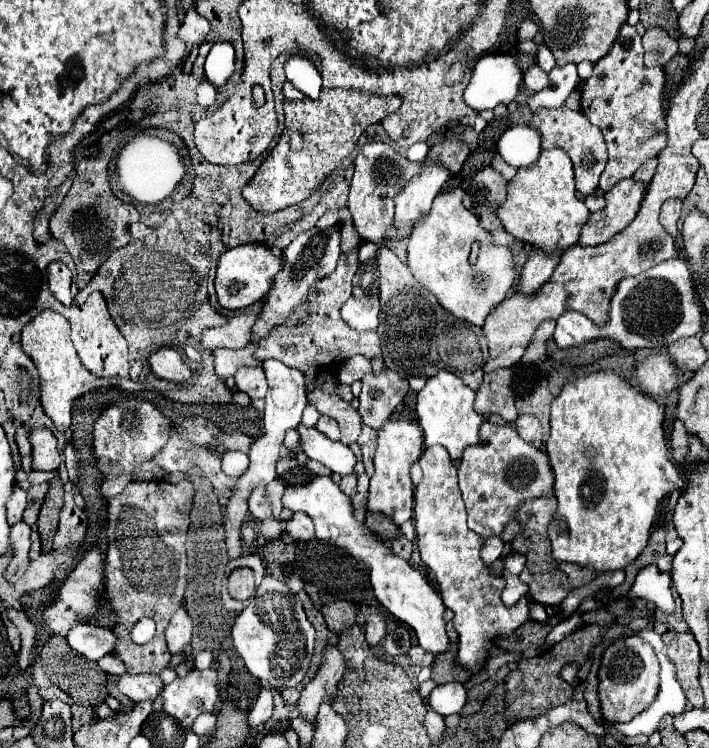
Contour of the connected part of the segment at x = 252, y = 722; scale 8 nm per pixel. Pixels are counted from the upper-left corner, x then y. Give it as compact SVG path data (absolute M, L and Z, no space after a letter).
M263 690L261 696L257 698L255 706L249 710L249 718L247 718L249 726L257 728L259 724L265 724L271 718L271 712L273 712L273 692Z

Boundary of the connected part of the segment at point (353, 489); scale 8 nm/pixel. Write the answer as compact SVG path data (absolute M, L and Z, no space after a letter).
M333 474L331 478L333 478L333 482L337 482L341 486L341 490L347 496L355 496L357 494L357 476L355 474L349 474L349 476L337 476L337 474Z

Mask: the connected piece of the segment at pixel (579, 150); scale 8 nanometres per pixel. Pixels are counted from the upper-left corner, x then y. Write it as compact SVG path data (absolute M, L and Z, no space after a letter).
M565 106L555 108L555 110L541 110L539 114L535 114L531 118L529 126L533 126L535 130L541 132L541 146L543 148L563 148L569 154L569 158L573 160L573 168L575 168L577 190L583 196L589 196L591 192L597 190L599 176L607 164L607 146L601 136L601 130L597 126L593 126L583 112L579 112L579 110L575 112Z

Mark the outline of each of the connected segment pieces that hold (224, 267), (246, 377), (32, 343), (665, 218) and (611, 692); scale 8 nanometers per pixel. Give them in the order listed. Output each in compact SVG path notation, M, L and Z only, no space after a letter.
M243 244L237 248L229 248L227 252L221 254L215 276L215 290L219 304L229 310L239 310L263 300L269 288L273 286L273 278L281 270L281 266L283 266L281 258L263 244Z
M261 366L239 368L235 374L235 386L237 390L245 392L249 398L265 398L267 384L265 384L263 368Z
M53 310L39 312L21 330L21 348L37 366L41 408L53 420L55 428L61 432L65 432L65 428L71 426L71 406L73 406L73 400L77 400L81 394L87 394L87 392L91 392L95 388L103 388L103 386L117 386L117 388L129 390L129 392L141 392L141 390L151 388L149 384L133 382L131 378L97 378L97 376L93 376L81 364L81 360L75 352L75 346L73 346L71 336L69 336L69 322Z
M669 198L663 208L661 208L661 226L665 230L671 232L671 236L677 236L677 222L679 222L679 216L681 216L681 200L679 198Z
M627 636L611 644L601 658L599 668L599 702L601 716L611 722L629 722L635 714L647 708L653 702L653 696L659 688L659 660L653 648L639 636Z

